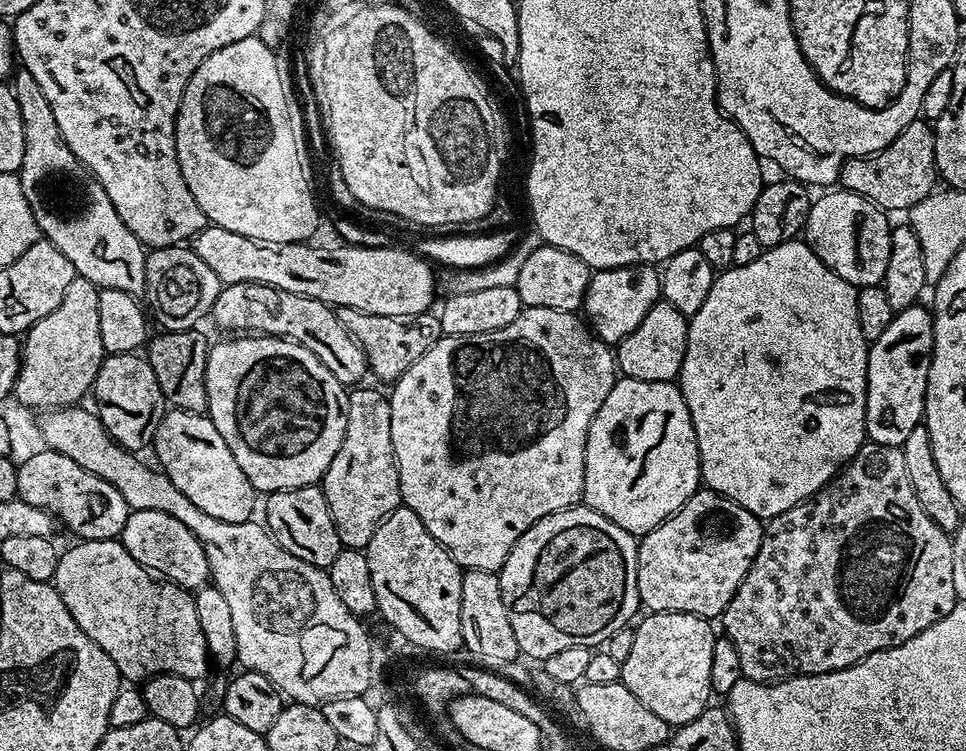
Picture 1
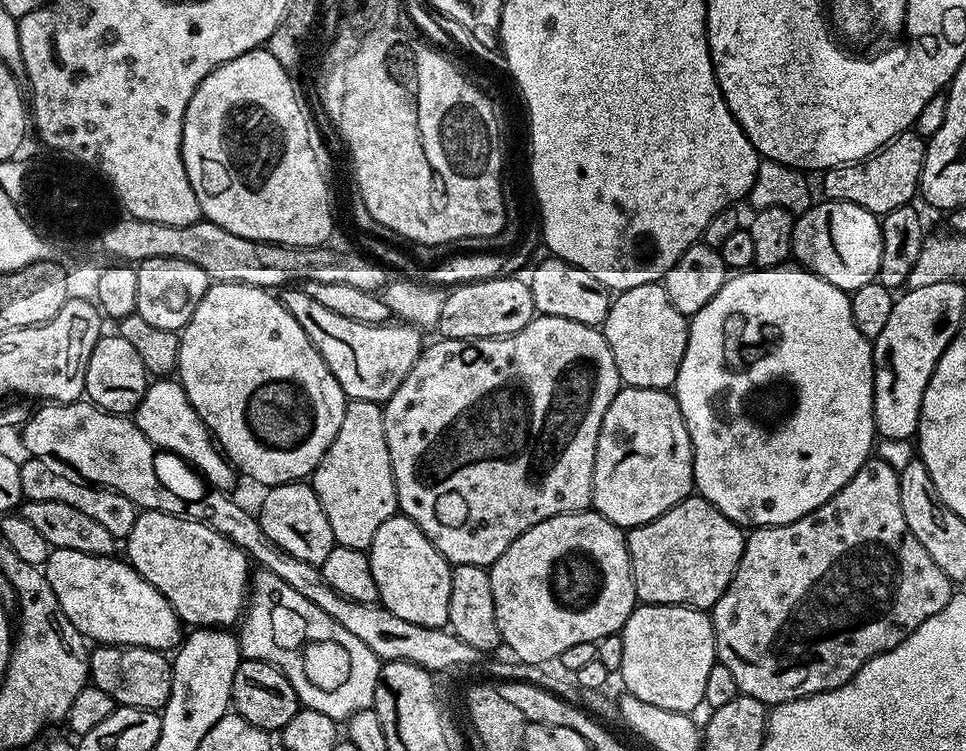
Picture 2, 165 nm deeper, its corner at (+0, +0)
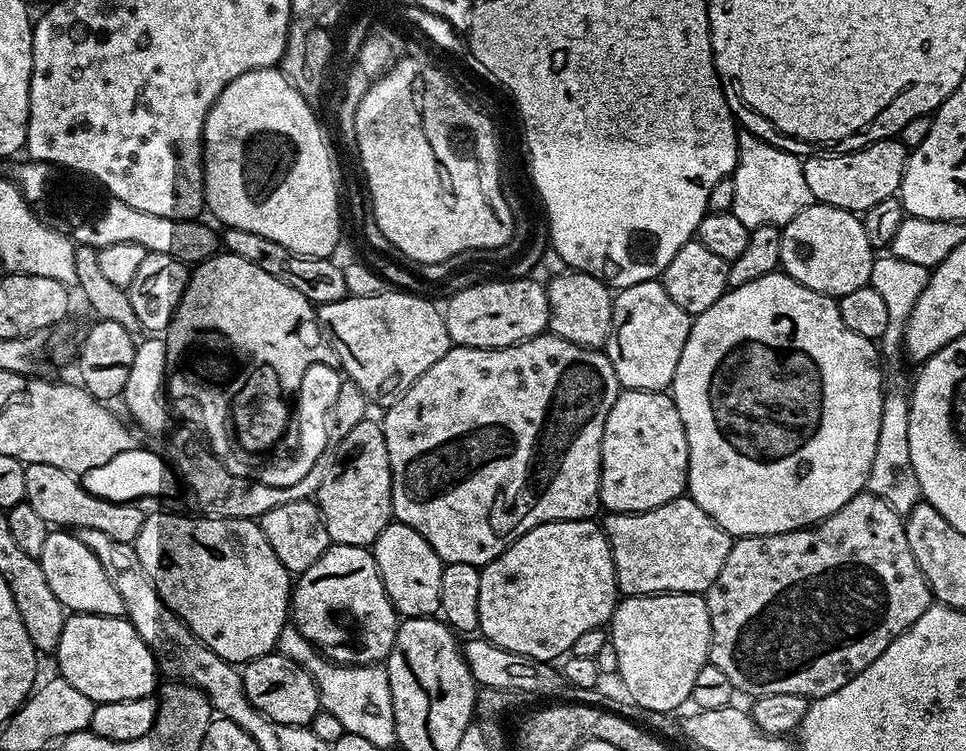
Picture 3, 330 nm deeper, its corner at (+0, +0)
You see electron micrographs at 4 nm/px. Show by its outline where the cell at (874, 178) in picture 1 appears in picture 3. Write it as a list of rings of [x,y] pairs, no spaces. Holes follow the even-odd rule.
[[[899,138],[879,140],[853,152],[834,152],[809,156],[803,161],[806,183],[816,202],[847,212],[863,214],[870,206],[896,196],[906,170],[909,149]]]

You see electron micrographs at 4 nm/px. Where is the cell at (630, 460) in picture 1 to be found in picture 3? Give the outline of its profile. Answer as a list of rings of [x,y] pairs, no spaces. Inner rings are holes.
[[[621,391],[617,396],[614,406],[610,406],[610,414],[606,418],[606,426],[600,443],[600,503],[608,512],[645,512],[651,508],[662,506],[666,502],[676,500],[685,495],[688,487],[688,443],[682,426],[682,418],[678,414],[676,404],[672,401],[667,391],[663,392],[634,392]]]

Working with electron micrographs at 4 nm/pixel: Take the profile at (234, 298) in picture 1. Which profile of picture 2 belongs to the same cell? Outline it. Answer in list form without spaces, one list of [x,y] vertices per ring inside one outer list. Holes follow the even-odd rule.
[[[300,286],[285,287],[279,293],[279,298],[286,310],[298,318],[298,326],[306,330],[310,342],[314,342],[318,354],[322,354],[326,366],[334,374],[338,386],[342,386],[348,400],[388,401],[420,357],[422,332],[411,324],[367,324],[342,318],[342,314],[326,310],[322,302],[314,302],[314,298],[310,298],[310,294],[306,294]]]

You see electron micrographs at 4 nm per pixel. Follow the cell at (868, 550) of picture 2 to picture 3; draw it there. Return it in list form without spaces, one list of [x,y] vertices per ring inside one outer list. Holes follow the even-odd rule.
[[[867,490],[850,498],[850,502],[842,506],[842,510],[830,514],[830,518],[821,520],[810,528],[799,528],[793,532],[779,532],[769,536],[739,537],[733,543],[718,578],[714,578],[714,582],[708,587],[706,599],[712,627],[712,644],[708,647],[708,659],[711,664],[718,666],[718,670],[722,670],[722,674],[726,674],[726,678],[730,678],[737,693],[745,692],[749,698],[780,694],[815,698],[842,690],[846,682],[862,674],[862,670],[866,670],[866,666],[870,666],[870,662],[874,662],[874,658],[878,658],[878,654],[882,654],[882,650],[886,650],[886,646],[890,646],[894,638],[914,626],[914,622],[918,622],[918,618],[922,618],[922,614],[926,614],[926,610],[934,603],[932,587],[926,582],[914,554],[910,554],[910,542],[906,542],[904,520],[886,502],[882,502],[882,498]]]

